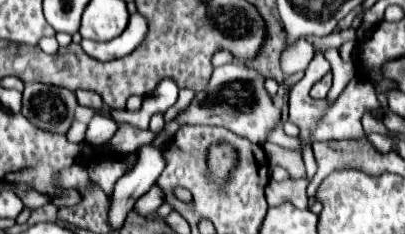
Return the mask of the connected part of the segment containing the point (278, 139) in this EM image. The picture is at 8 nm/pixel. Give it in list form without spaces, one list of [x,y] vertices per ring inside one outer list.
[[[281,123],[275,125],[273,131],[269,131],[267,141],[277,143],[277,145],[281,145],[281,147],[291,147],[291,149],[297,149],[297,147],[299,147],[299,141],[297,141],[295,137],[287,137],[287,135],[283,133],[283,125],[281,125]]]

